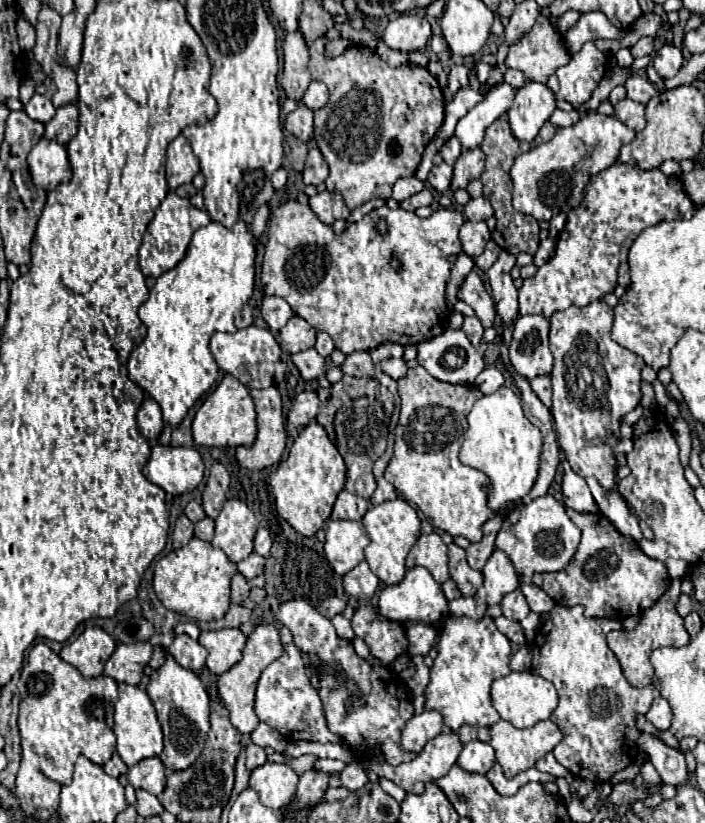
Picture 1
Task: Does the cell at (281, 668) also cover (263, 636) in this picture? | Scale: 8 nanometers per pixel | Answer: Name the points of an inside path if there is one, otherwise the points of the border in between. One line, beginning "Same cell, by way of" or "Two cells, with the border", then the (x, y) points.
Two cells, with the border (260, 721), (254, 711), (256, 687), (263, 670), (283, 655), (284, 645)

